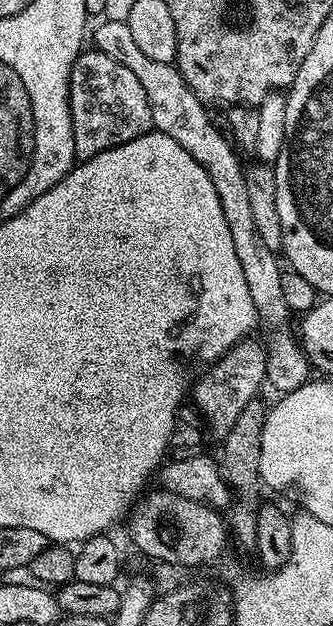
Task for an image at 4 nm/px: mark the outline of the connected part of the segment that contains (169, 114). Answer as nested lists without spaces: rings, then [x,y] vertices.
[[[117,20],[100,22],[100,26],[96,30],[94,27],[93,30],[93,38],[95,34],[94,49],[105,52],[105,56],[117,60],[117,64],[125,64],[125,68],[129,68],[129,72],[133,72],[133,76],[137,76],[137,80],[141,80],[141,88],[145,88],[145,96],[151,105],[152,127],[158,133],[168,134],[173,140],[177,140],[177,144],[181,144],[181,148],[185,148],[185,152],[189,152],[189,156],[193,156],[193,160],[197,160],[203,165],[209,180],[213,180],[213,188],[217,188],[217,196],[221,200],[221,212],[225,212],[225,224],[229,224],[229,232],[233,236],[233,249],[237,251],[237,260],[241,260],[241,272],[245,272],[245,284],[249,284],[249,296],[253,296],[256,315],[260,319],[272,318],[275,322],[285,321],[289,317],[289,311],[281,296],[281,276],[284,271],[279,267],[278,260],[275,259],[278,258],[276,251],[270,250],[257,232],[257,224],[253,221],[253,211],[245,189],[245,176],[243,175],[245,166],[244,163],[239,163],[239,158],[235,155],[236,147],[232,145],[228,135],[222,129],[219,131],[211,123],[211,118],[207,115],[208,107],[191,91],[189,84],[185,84],[181,72],[172,63],[149,60],[149,56],[145,56],[145,52],[141,52],[141,48],[137,48],[137,43],[133,41],[133,32],[129,32],[126,22]]]

